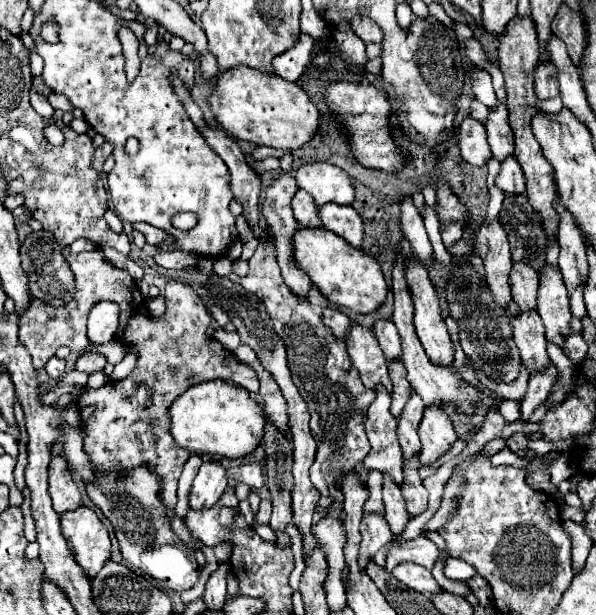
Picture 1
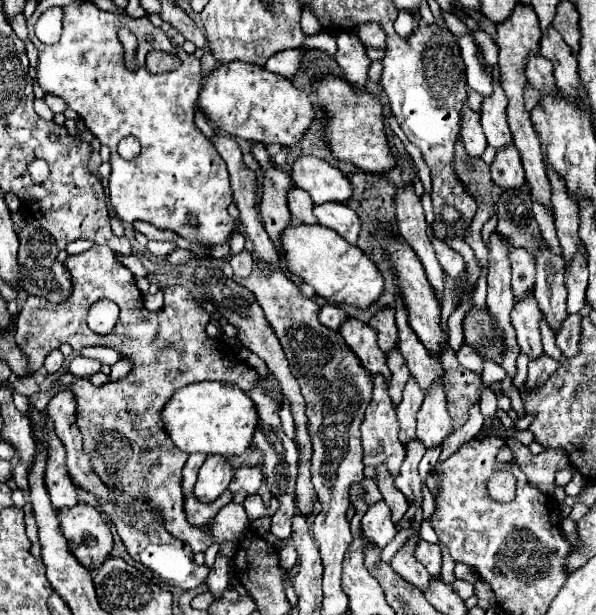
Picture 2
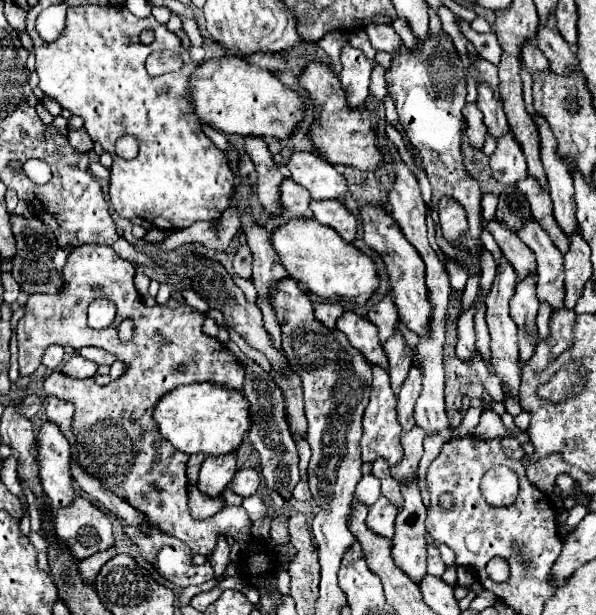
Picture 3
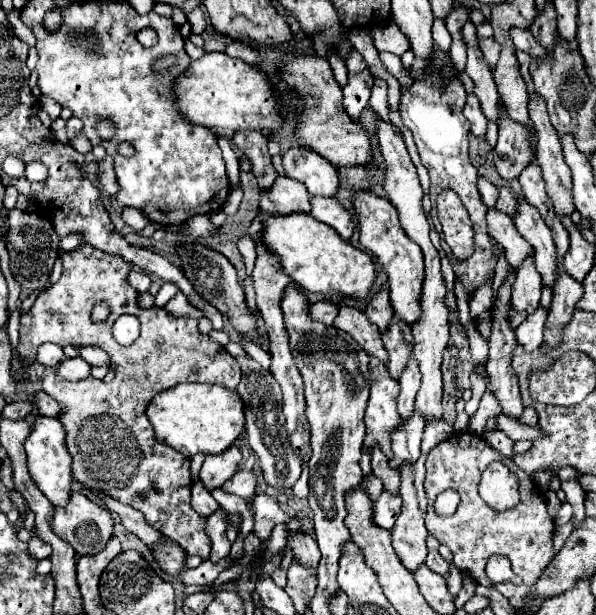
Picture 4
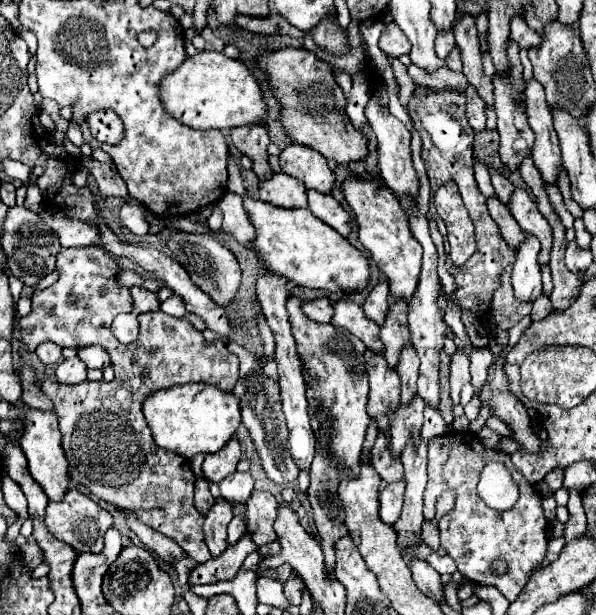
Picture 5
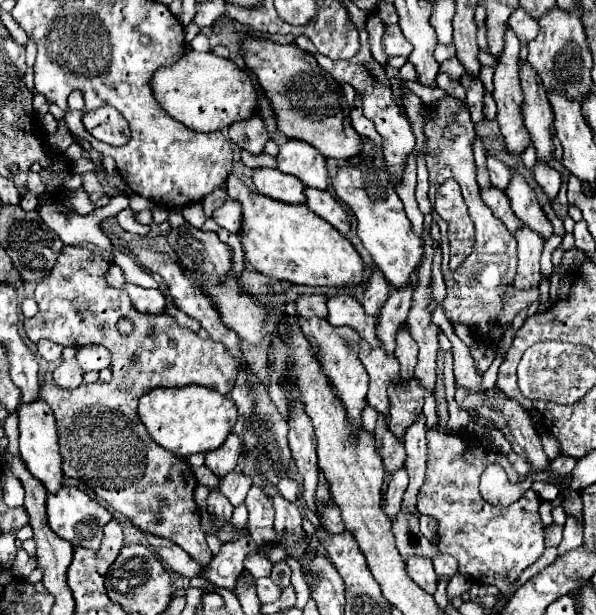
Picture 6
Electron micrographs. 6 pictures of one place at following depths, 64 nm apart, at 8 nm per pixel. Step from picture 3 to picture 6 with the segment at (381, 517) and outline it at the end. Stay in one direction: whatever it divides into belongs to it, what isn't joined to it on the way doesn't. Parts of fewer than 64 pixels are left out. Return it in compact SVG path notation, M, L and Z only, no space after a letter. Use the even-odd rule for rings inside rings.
M404 468L388 474L388 488L386 488L386 500L384 500L384 512L388 518L396 516L402 504L402 494L406 486L408 486L408 474L404 472Z

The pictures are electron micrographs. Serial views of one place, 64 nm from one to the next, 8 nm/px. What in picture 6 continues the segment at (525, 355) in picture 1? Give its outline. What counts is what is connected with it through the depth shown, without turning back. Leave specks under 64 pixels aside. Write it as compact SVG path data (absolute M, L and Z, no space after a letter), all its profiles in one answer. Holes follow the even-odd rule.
M522 224L514 232L514 236L518 240L518 272L514 284L518 290L530 288L538 284L542 278L540 254L542 254L544 240L540 240L540 236L536 236L536 232L532 232L532 228L528 228L526 224Z

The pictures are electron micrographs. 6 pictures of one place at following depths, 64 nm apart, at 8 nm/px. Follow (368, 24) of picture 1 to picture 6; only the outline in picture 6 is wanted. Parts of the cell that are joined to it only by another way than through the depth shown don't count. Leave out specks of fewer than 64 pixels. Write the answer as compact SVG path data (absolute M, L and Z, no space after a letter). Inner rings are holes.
M398 24L386 26L382 44L384 44L384 50L386 50L388 56L404 56L404 58L408 58L410 52L412 52L412 44L404 38Z

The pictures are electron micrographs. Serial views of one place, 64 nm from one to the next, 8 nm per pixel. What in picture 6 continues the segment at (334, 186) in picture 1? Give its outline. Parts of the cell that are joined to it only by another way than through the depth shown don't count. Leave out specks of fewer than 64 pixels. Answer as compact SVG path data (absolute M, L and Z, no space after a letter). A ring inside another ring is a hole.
M286 140L280 146L276 162L280 172L298 176L306 186L320 190L328 186L328 170L324 156L316 152L316 148L312 148L308 142Z

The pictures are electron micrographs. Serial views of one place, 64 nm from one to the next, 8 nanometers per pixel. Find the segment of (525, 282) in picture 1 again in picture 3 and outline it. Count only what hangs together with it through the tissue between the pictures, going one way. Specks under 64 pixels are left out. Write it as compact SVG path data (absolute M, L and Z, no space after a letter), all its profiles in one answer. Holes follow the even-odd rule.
M496 218L488 220L486 228L494 236L496 244L502 248L504 258L514 266L518 280L536 270L534 252L516 236L516 232L512 232L510 228L504 228L504 224L500 224L500 220L496 220Z

